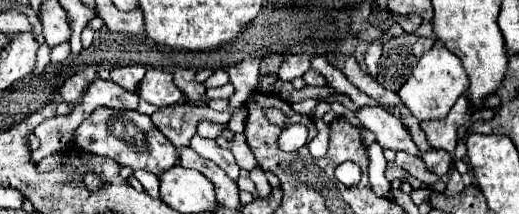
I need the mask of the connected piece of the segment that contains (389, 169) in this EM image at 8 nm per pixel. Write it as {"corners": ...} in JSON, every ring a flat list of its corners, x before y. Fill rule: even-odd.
{"corners":[[394,161,387,162,385,175,389,182,392,182,395,179,410,178,410,175,406,173,406,171,404,171,402,168,396,166]]}

